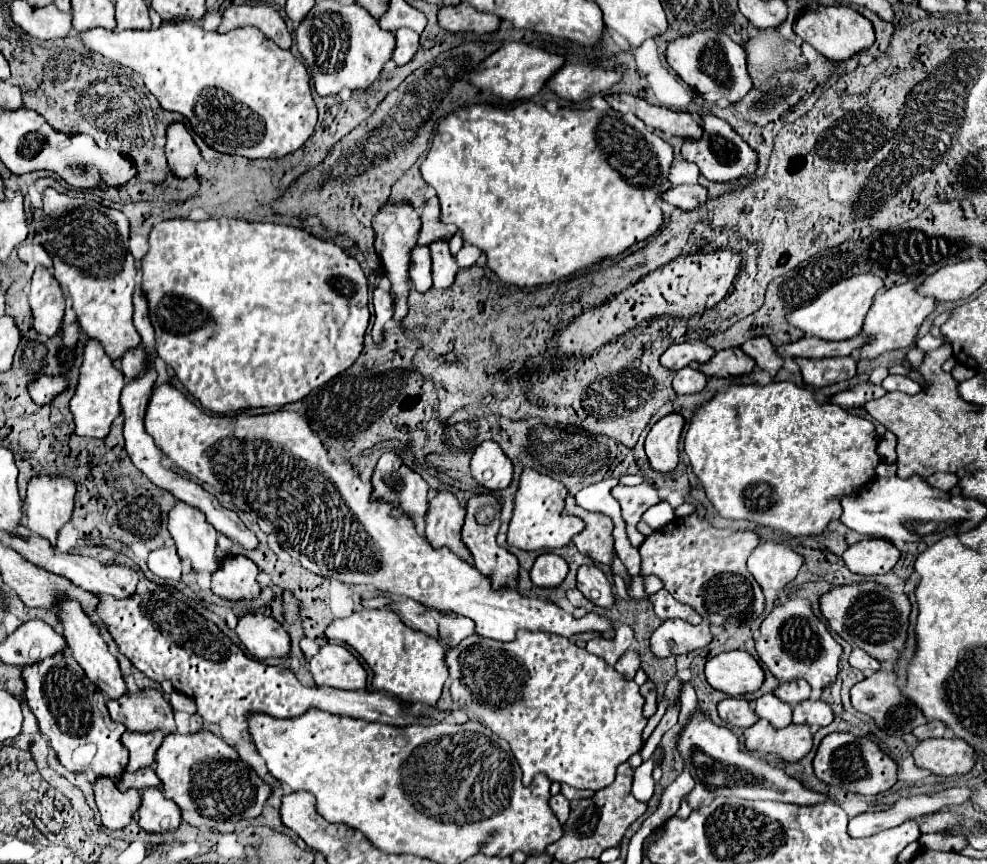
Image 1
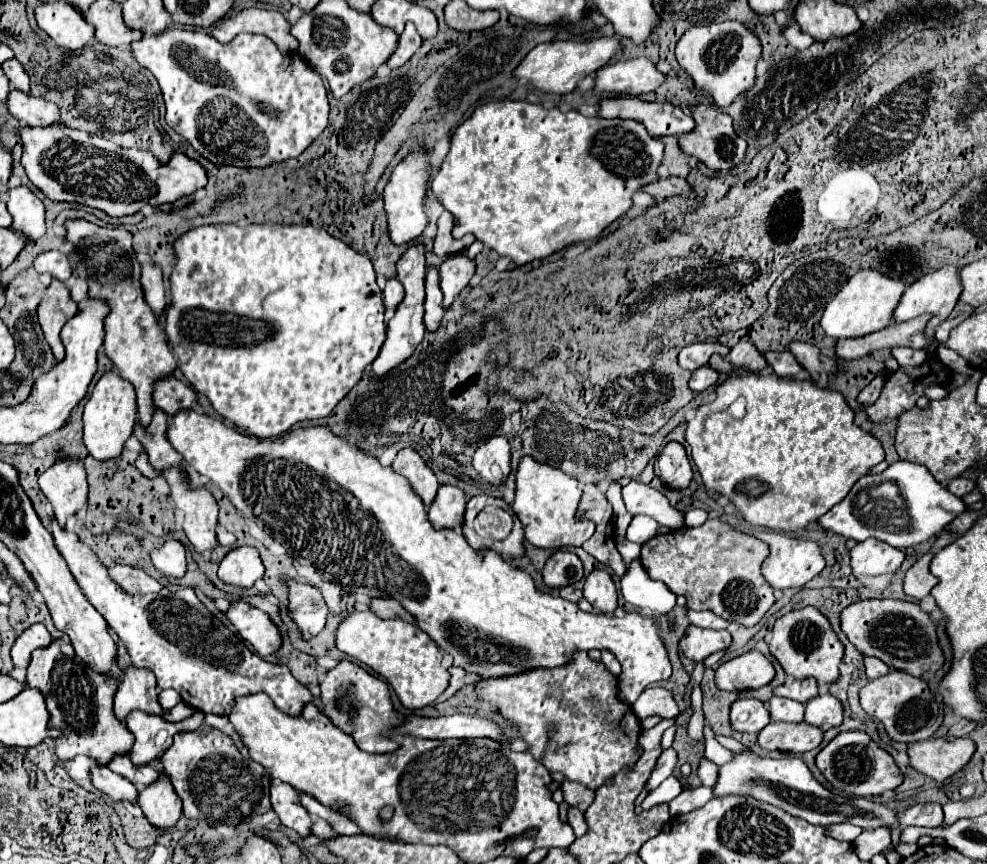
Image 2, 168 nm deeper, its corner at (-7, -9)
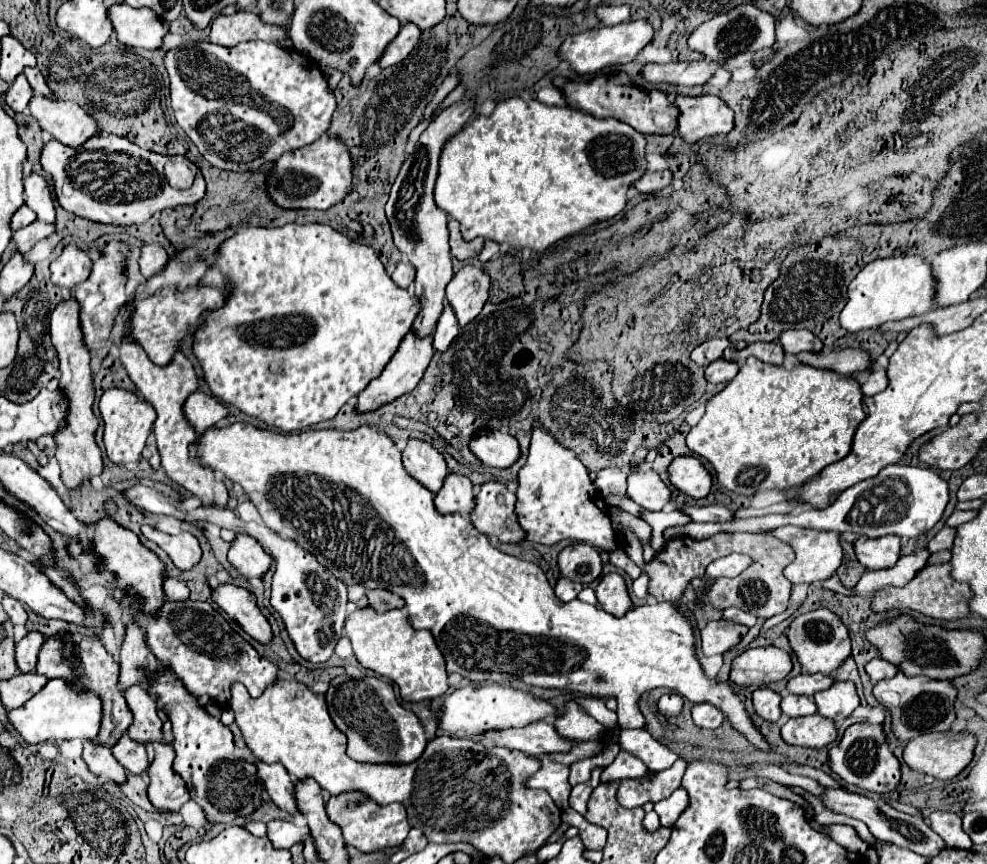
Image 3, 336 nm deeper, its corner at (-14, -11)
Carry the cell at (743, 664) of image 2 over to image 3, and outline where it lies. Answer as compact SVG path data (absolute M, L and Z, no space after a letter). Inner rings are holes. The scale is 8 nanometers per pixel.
M775 645L747 649L733 659L731 681L737 685L769 685L781 681L793 669L791 655Z

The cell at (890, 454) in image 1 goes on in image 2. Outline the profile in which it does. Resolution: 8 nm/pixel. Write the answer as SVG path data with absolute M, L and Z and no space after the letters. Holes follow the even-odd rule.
M896 461L888 465L888 469L880 475L858 479L850 489L850 493L846 495L846 499L842 499L826 515L822 515L818 523L828 531L844 535L846 539L866 541L874 537L892 547L906 549L906 547L920 545L928 539L936 539L940 537L940 533L948 533L950 523L964 511L966 511L964 501L948 493L946 487L940 485L924 465L916 465L910 461ZM882 483L894 483L902 499L896 501L874 499L872 487L878 487Z

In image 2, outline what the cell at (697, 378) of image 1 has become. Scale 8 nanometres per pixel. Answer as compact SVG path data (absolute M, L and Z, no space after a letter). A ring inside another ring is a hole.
M706 365L706 367L700 367L698 371L692 373L688 387L690 387L694 393L702 393L704 389L716 385L716 381L718 381L718 373Z

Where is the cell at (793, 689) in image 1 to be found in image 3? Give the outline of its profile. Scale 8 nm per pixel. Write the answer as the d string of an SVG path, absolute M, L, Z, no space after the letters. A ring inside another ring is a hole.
M801 673L801 675L793 677L793 679L789 679L787 691L789 693L795 693L795 695L813 697L817 691L827 689L831 683L833 683L833 677L829 677L829 675L823 675L823 673L807 675L807 673Z

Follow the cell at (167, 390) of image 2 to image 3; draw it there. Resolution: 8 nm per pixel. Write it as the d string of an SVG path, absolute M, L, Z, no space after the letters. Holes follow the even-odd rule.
M203 391L193 393L185 401L183 411L187 413L189 423L193 425L193 429L197 429L199 435L203 435L207 429L215 427L221 419L225 419L229 415L229 409L223 403L219 403L215 397L207 395Z

